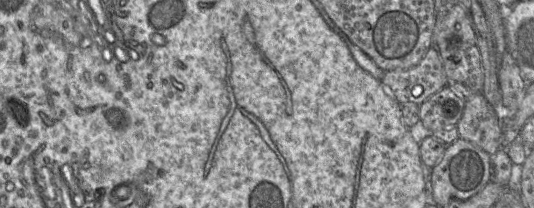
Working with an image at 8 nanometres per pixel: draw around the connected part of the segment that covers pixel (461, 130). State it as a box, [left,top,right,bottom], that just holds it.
[456,92,504,156]

